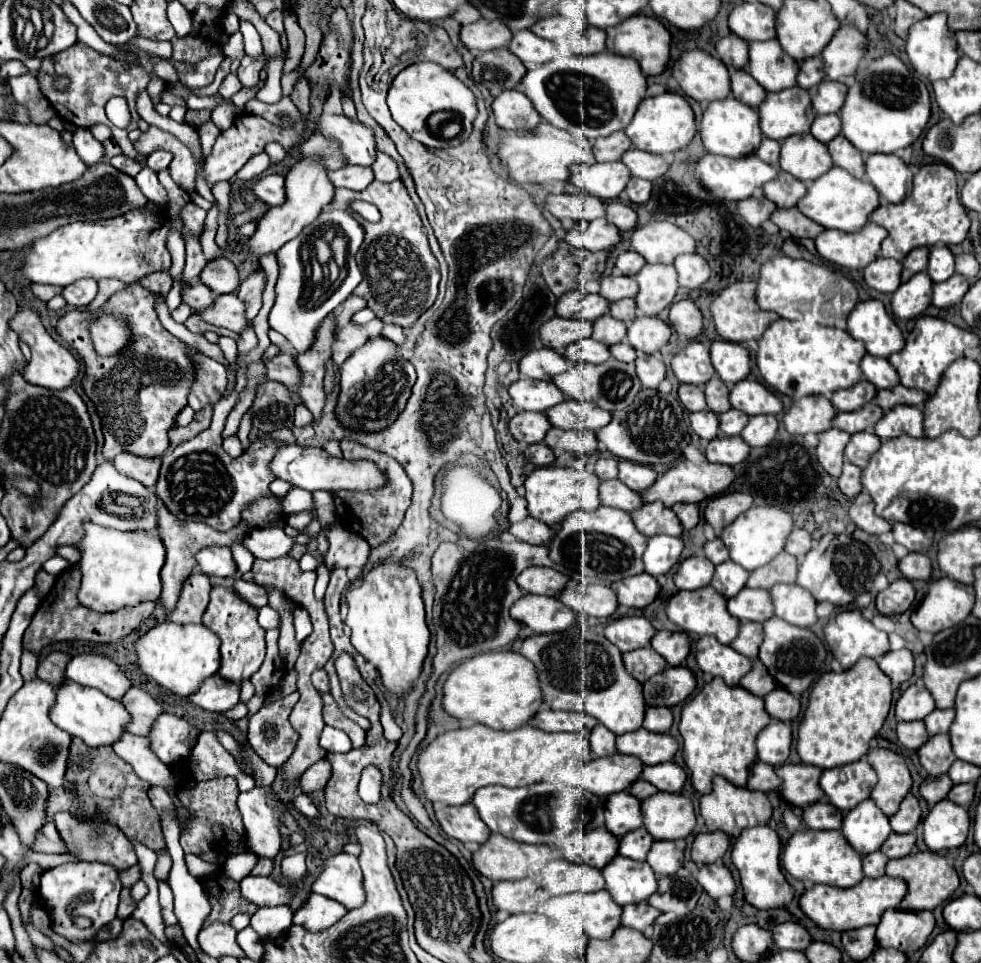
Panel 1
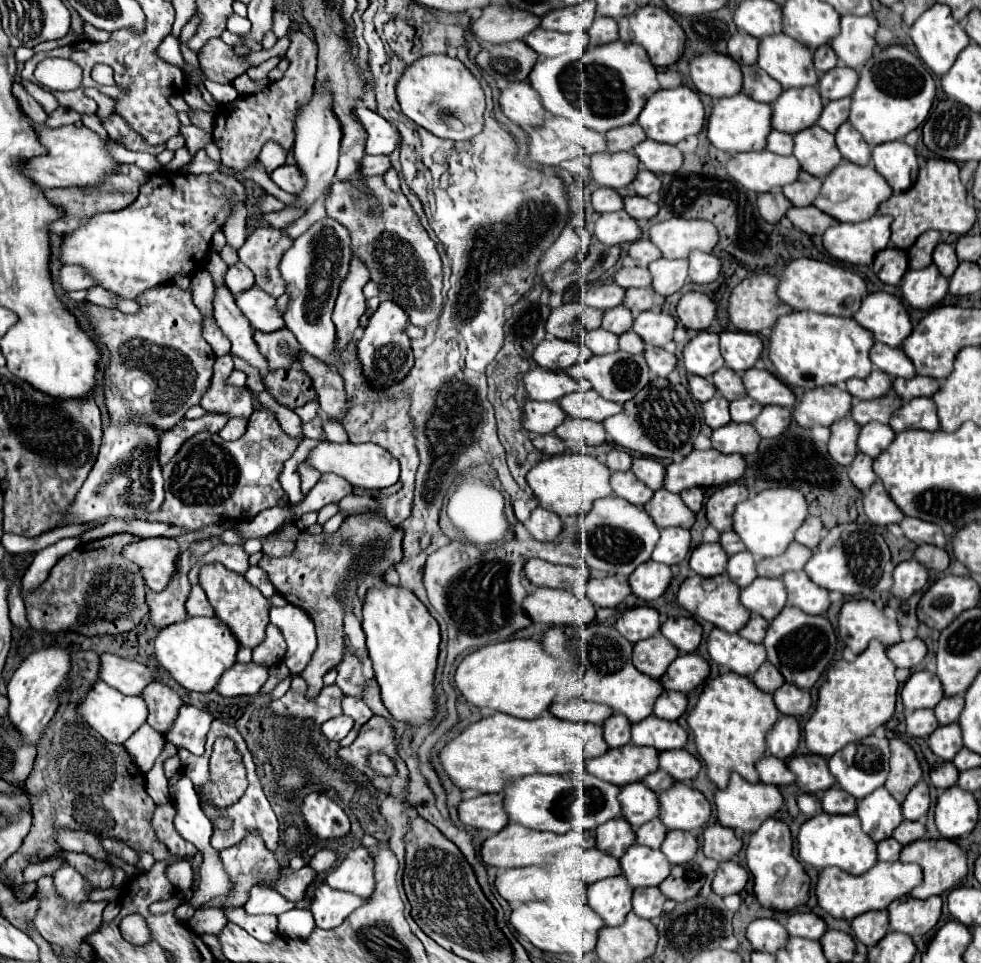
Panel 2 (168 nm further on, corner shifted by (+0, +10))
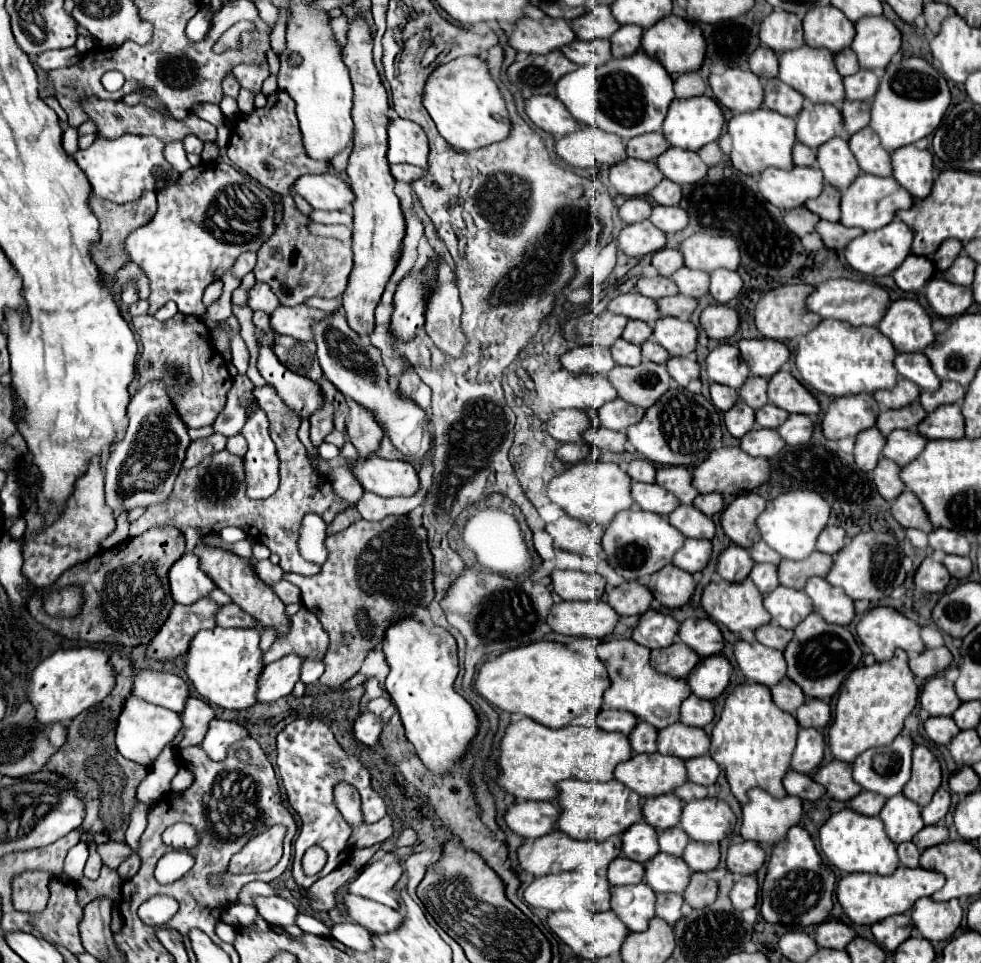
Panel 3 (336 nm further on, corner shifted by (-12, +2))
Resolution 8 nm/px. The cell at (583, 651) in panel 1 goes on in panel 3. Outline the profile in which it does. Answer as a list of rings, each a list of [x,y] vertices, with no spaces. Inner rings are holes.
[[[605,640],[595,648],[595,652],[611,678],[611,686],[603,696],[603,708],[627,710],[639,720],[653,724],[657,730],[679,720],[679,706],[691,694],[691,688],[685,680],[655,672],[649,664],[649,648],[637,644],[635,640]]]

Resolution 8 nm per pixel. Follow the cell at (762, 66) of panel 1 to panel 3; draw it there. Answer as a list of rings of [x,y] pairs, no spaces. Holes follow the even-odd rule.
[[[803,44],[797,50],[787,50],[779,54],[779,80],[801,92],[811,102],[827,102],[827,104],[841,104],[845,100],[843,78],[835,70],[833,54],[827,48],[811,48]]]

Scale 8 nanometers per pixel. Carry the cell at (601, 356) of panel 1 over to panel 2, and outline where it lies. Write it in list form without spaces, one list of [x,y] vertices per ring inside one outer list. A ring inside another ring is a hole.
[[[603,328],[591,330],[583,342],[595,352],[595,354],[613,354],[619,350],[619,336],[613,332],[607,332]]]

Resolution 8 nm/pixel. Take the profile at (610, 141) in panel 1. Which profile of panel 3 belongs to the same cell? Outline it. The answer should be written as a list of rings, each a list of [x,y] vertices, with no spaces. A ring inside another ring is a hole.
[[[661,132],[637,136],[627,142],[627,156],[639,158],[639,160],[655,160],[659,154],[663,154],[669,148]]]

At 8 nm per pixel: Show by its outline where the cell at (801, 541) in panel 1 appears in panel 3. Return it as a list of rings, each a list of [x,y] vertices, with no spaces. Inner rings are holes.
[[[827,526],[817,540],[817,550],[825,554],[835,554],[843,548],[843,544],[845,544],[845,532],[837,526]]]

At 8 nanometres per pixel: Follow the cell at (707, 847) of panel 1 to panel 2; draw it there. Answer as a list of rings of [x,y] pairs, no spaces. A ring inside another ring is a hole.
[[[713,824],[713,826],[707,826],[703,832],[703,852],[707,858],[725,862],[725,860],[731,860],[731,856],[735,856],[741,848],[743,848],[743,842],[741,838],[735,836],[731,828]]]

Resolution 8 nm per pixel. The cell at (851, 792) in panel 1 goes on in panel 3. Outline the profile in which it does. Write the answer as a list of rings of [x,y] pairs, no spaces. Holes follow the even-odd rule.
[[[897,736],[891,744],[881,746],[881,748],[871,748],[857,756],[853,762],[853,780],[869,792],[877,792],[885,798],[891,798],[903,790],[911,776],[911,750],[913,750],[913,740],[909,736]]]

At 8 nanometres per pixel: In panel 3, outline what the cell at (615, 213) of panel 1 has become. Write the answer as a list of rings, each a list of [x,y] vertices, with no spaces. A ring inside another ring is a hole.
[[[657,204],[657,206],[653,206],[649,222],[665,234],[673,234],[687,226],[689,216],[681,206],[659,206]]]

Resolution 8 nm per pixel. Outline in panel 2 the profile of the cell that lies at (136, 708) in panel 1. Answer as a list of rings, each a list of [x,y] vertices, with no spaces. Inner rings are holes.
[[[153,682],[149,688],[145,688],[143,700],[149,706],[147,724],[161,734],[171,730],[173,720],[179,714],[179,708],[185,704],[175,690],[171,690],[165,684],[159,684],[159,682]]]

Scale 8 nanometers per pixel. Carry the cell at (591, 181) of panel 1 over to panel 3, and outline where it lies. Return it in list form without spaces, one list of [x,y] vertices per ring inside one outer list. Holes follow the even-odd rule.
[[[627,158],[615,166],[611,166],[609,182],[621,196],[643,196],[653,190],[663,180],[655,162]]]

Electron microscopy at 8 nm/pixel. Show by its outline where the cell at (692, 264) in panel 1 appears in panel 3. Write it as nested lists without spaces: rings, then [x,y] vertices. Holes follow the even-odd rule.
[[[719,268],[719,270],[711,272],[709,294],[711,294],[717,302],[721,302],[721,304],[725,304],[725,302],[729,302],[731,298],[735,298],[737,292],[741,290],[741,286],[743,286],[743,280],[741,280],[741,276],[739,276],[737,272],[733,272],[733,270],[723,270],[723,268]]]

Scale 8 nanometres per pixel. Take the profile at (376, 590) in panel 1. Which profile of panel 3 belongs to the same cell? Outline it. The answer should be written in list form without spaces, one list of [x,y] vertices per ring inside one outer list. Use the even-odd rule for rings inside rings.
[[[409,618],[389,624],[381,646],[389,664],[385,690],[399,710],[407,740],[431,772],[447,772],[463,756],[479,726],[471,704],[453,688],[459,672],[455,638],[441,626],[427,626]]]

